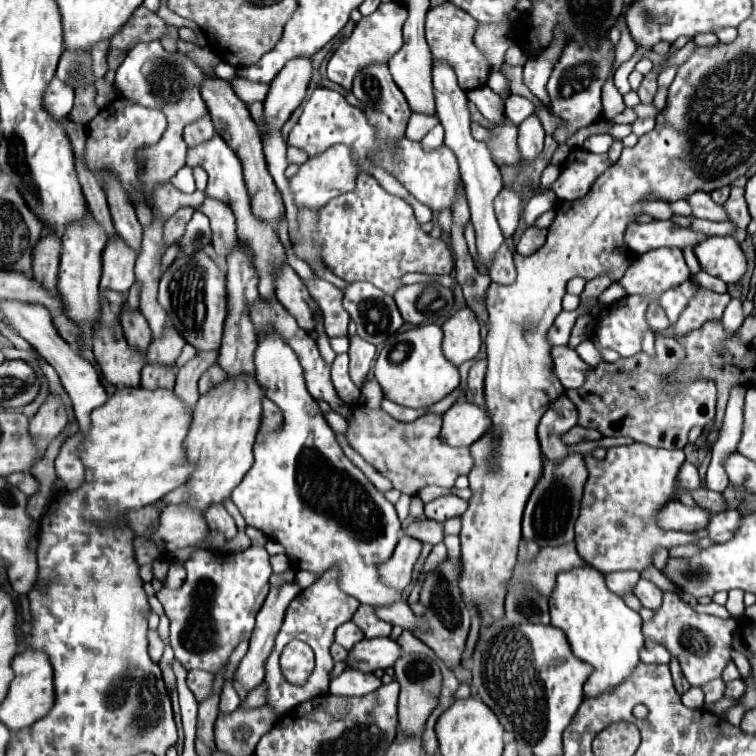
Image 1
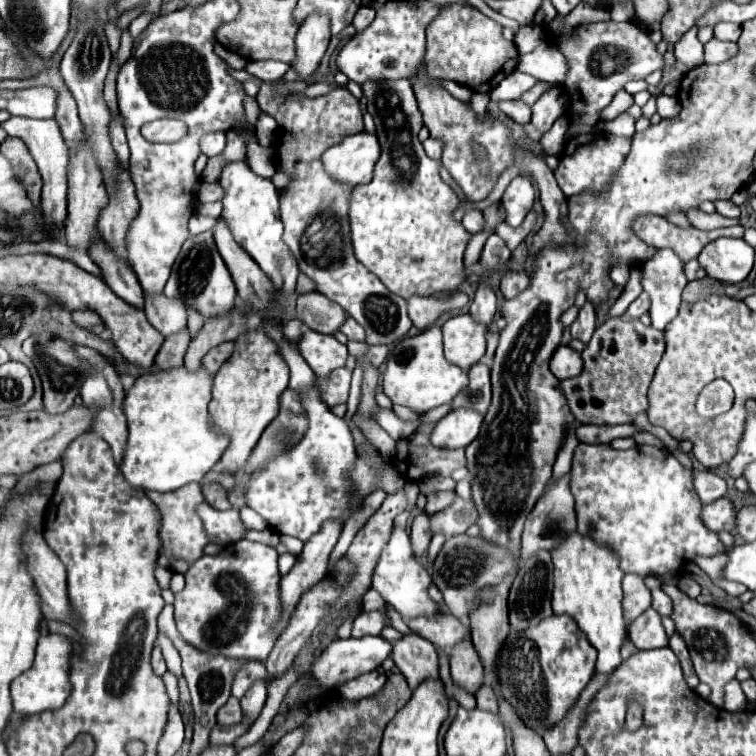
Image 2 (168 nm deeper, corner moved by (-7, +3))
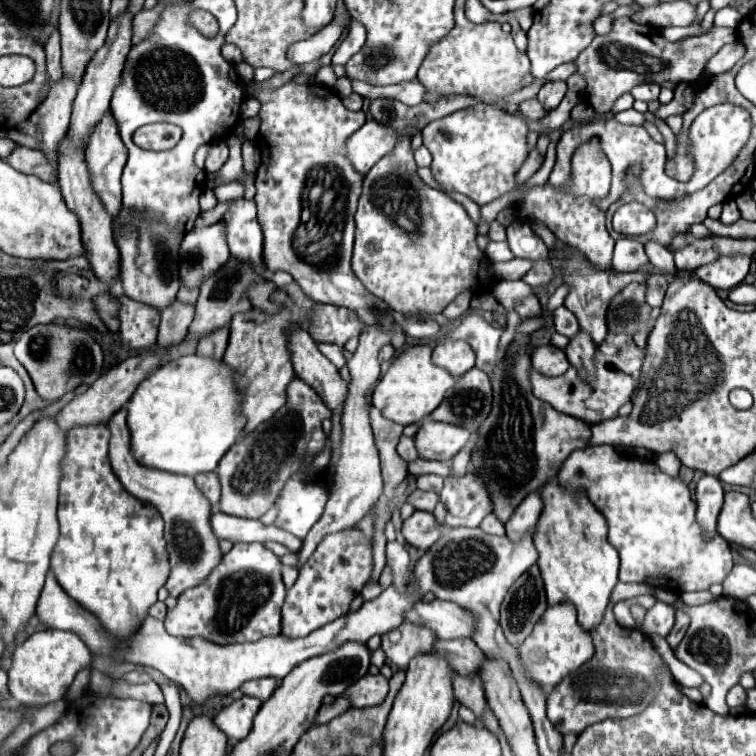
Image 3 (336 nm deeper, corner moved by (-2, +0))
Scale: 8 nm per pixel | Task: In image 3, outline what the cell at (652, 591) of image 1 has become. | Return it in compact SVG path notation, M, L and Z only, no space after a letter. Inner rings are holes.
M660 601L646 613L642 621L642 629L646 631L646 635L660 635L660 637L666 637L672 625L674 625L674 607L664 605Z

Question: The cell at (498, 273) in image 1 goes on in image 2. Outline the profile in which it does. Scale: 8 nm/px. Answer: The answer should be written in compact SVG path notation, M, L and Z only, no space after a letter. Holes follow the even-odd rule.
M507 270L501 278L501 294L505 298L513 298L513 294L519 294L529 286L529 276L523 270Z

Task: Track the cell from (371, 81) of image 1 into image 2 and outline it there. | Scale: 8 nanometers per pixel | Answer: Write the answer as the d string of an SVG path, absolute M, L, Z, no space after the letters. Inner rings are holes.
M407 78L369 80L361 88L367 100L367 112L373 116L377 126L381 158L375 166L373 180L365 186L355 186L349 198L349 226L355 258L401 298L409 298L409 294L455 292L457 286L465 280L463 252L471 234L463 228L461 222L455 222L451 216L453 206L457 206L457 196L439 176L441 162L429 158L417 138L423 120L411 82Z

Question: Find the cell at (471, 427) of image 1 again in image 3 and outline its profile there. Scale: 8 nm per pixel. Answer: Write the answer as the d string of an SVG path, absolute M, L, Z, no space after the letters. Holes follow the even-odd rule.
M424 419L414 437L414 443L422 459L450 461L468 443L468 439L470 439L468 429Z

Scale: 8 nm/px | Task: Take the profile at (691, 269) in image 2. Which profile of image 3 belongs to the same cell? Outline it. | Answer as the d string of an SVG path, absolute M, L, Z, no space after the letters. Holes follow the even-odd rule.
M646 241L646 243L644 243L644 251L646 251L650 263L652 263L656 269L660 269L662 273L666 273L666 271L672 271L672 273L674 273L674 271L676 271L674 257L666 257L666 247L660 245L658 241Z

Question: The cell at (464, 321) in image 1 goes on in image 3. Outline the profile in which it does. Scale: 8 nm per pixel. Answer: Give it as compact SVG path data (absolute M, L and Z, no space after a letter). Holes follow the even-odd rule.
M444 339L432 351L432 363L444 367L452 377L460 377L474 367L474 353L466 341Z

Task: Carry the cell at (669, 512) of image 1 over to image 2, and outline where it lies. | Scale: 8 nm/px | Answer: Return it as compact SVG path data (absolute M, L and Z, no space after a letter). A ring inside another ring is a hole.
M727 498L705 504L701 508L701 520L713 532L719 532L719 530L731 532L733 530L733 514L735 514L735 506Z

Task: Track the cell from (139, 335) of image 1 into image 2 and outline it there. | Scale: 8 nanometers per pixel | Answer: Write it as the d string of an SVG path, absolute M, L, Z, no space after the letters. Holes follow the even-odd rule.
M103 242L101 246L97 246L97 250L93 250L93 260L103 270L103 278L107 286L127 304L143 310L145 294L141 294L141 286L137 286L137 276L131 272L131 268L121 266L121 262L117 262L117 258L113 258L109 250L105 250Z

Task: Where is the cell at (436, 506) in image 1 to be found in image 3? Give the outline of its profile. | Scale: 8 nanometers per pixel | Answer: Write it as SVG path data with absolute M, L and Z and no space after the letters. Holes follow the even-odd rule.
M416 489L414 493L408 495L408 503L412 503L414 509L420 509L420 511L434 511L434 507L438 503L438 495L432 491Z

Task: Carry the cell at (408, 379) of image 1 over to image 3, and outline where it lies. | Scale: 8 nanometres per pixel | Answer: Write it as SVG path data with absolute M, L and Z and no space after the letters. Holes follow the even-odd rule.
M424 345L408 347L400 357L394 359L390 369L378 381L372 393L372 405L380 409L386 419L396 421L400 425L420 423L440 405L444 393L454 385L454 377L446 369L436 367L430 361L430 355L432 355L430 347Z

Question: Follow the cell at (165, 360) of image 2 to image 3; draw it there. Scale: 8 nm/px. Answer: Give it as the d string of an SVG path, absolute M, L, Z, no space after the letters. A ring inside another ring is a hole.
M178 299L164 307L160 331L158 331L158 347L168 347L184 339L190 323L194 319L194 305L180 303Z

